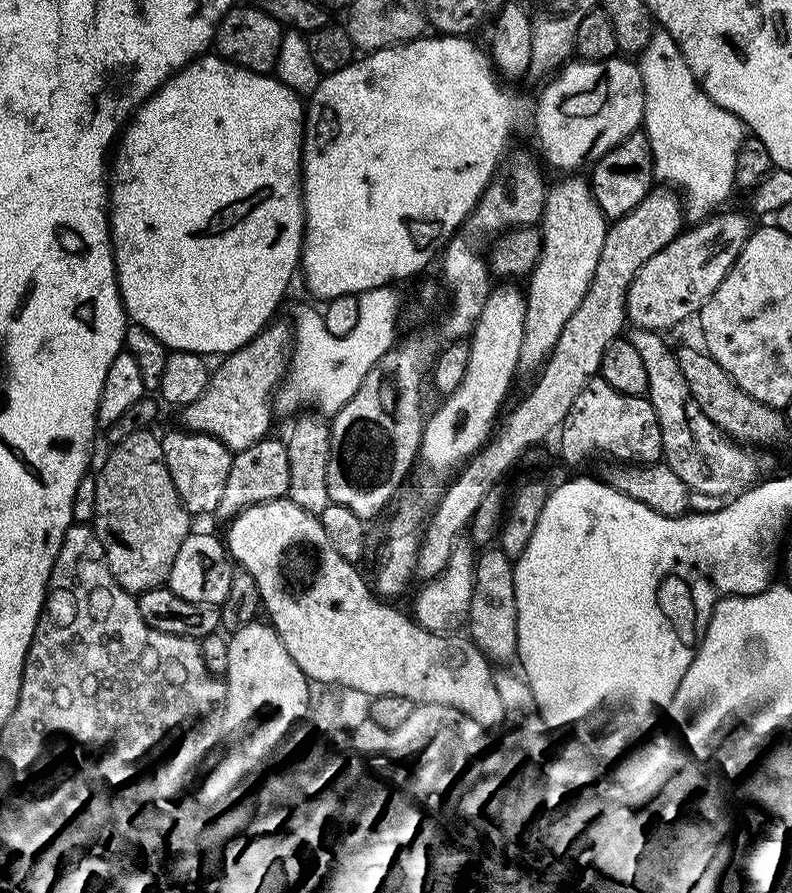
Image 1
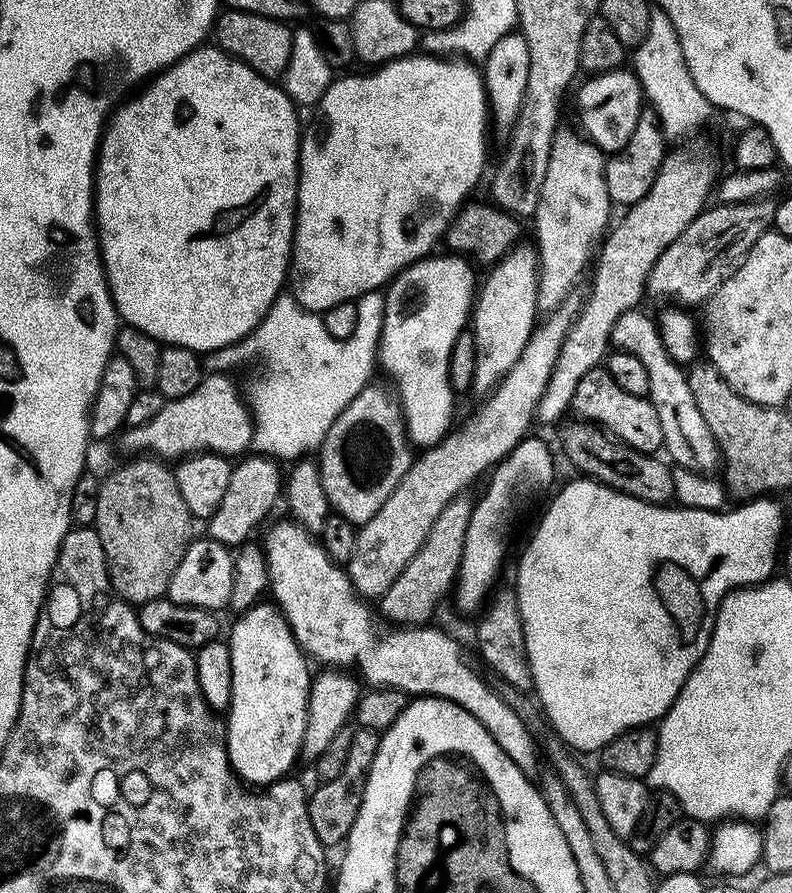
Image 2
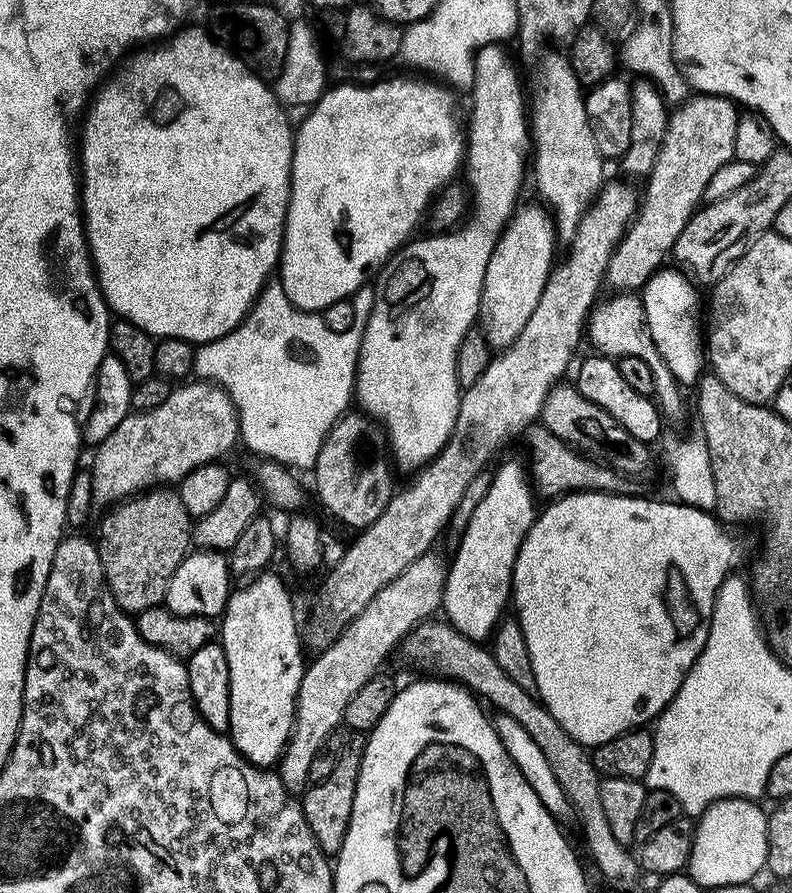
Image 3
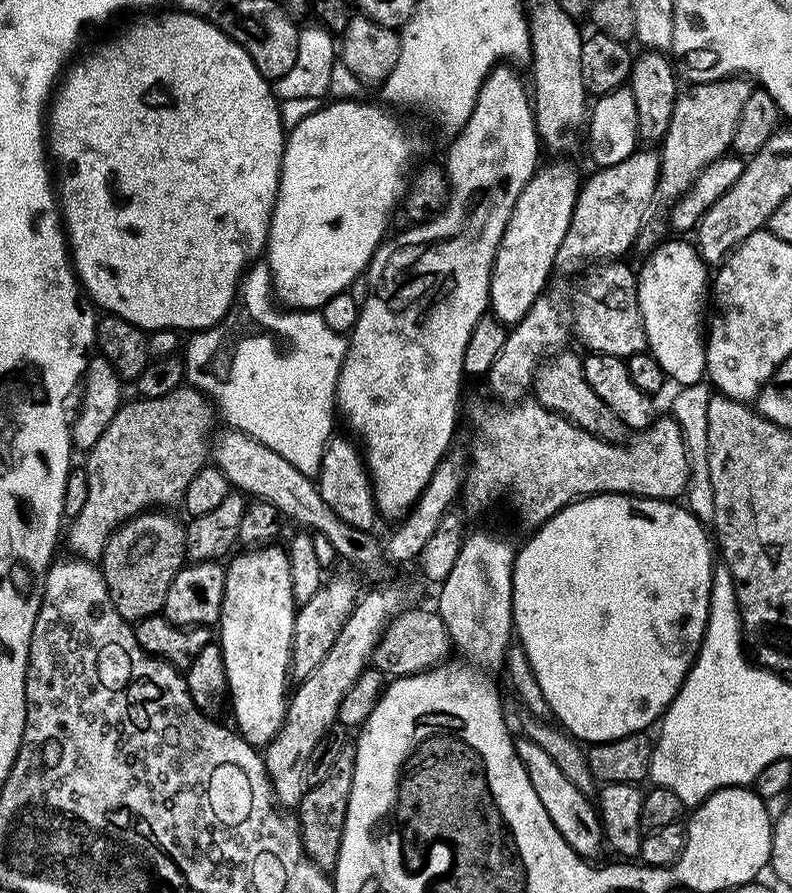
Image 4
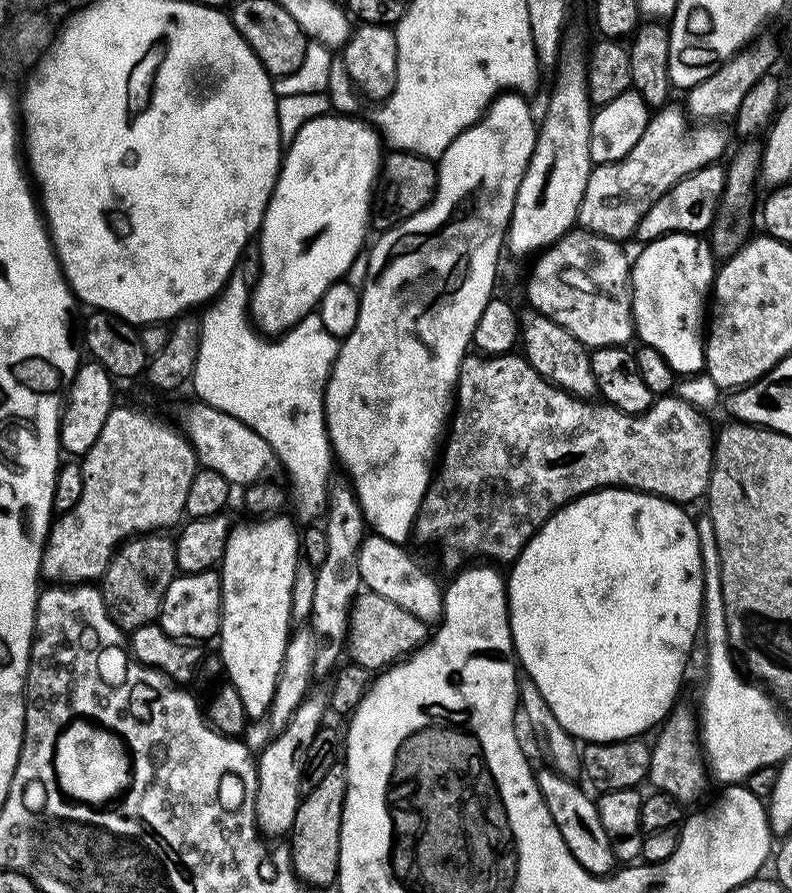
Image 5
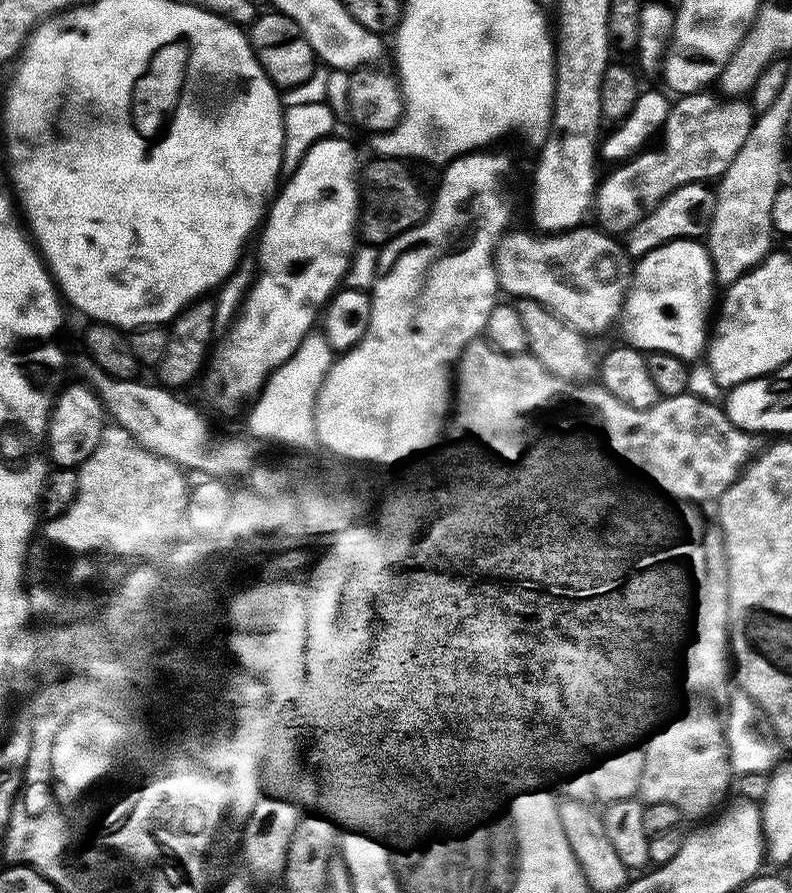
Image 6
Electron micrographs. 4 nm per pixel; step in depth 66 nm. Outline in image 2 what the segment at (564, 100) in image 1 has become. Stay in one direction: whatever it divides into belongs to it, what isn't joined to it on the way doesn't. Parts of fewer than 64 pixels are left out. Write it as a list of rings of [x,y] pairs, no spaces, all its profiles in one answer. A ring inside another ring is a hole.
[[[624,71],[589,75],[588,81],[581,86],[580,93],[576,96],[576,108],[580,111],[580,124],[584,127],[583,135],[608,154],[615,152],[617,148],[626,146],[630,134],[634,134],[634,126],[638,126],[638,118],[642,105],[645,103],[644,93],[640,90],[640,80],[635,71]]]

